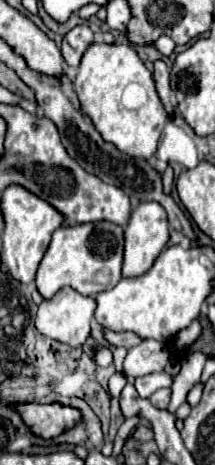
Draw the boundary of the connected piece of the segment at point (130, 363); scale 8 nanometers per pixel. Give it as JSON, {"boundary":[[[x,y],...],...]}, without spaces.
{"boundary":[[[142,340],[138,346],[128,350],[128,356],[124,360],[124,372],[134,378],[152,372],[164,372],[166,362],[168,362],[168,352],[162,342]]]}

